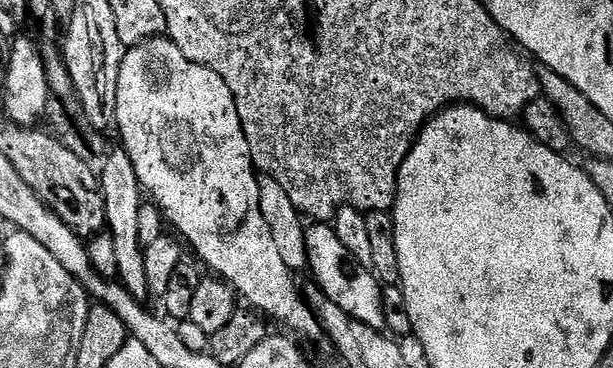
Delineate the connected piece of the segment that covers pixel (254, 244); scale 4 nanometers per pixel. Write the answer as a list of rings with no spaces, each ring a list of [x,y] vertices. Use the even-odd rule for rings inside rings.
[[[169,37],[149,38],[147,42],[129,47],[122,55],[122,62],[118,66],[118,80],[116,82],[114,126],[122,136],[122,142],[120,142],[121,149],[126,150],[131,158],[132,167],[136,170],[136,176],[139,178],[142,190],[149,195],[152,202],[162,211],[165,221],[169,225],[171,222],[179,230],[177,233],[180,235],[181,241],[189,249],[191,246],[198,253],[199,259],[197,258],[197,261],[203,267],[206,265],[210,269],[207,271],[213,272],[223,282],[227,282],[234,289],[235,295],[241,301],[243,298],[247,302],[243,303],[247,307],[253,308],[259,315],[265,316],[267,319],[275,318],[276,321],[283,322],[287,326],[287,328],[285,327],[287,331],[295,330],[295,332],[290,331],[295,335],[318,334],[320,330],[319,322],[308,309],[303,295],[298,295],[298,286],[294,283],[295,275],[288,268],[288,264],[284,264],[284,256],[280,256],[280,248],[276,248],[276,240],[272,240],[272,232],[268,232],[268,224],[264,224],[264,216],[260,212],[259,175],[256,173],[256,167],[250,155],[248,140],[242,131],[242,121],[236,112],[236,100],[232,96],[228,84],[224,84],[224,80],[220,80],[220,76],[216,76],[216,72],[212,72],[212,68],[204,68],[200,64],[188,60],[188,56],[184,56],[184,52],[180,52],[180,48],[176,48],[176,44],[171,42]]]

